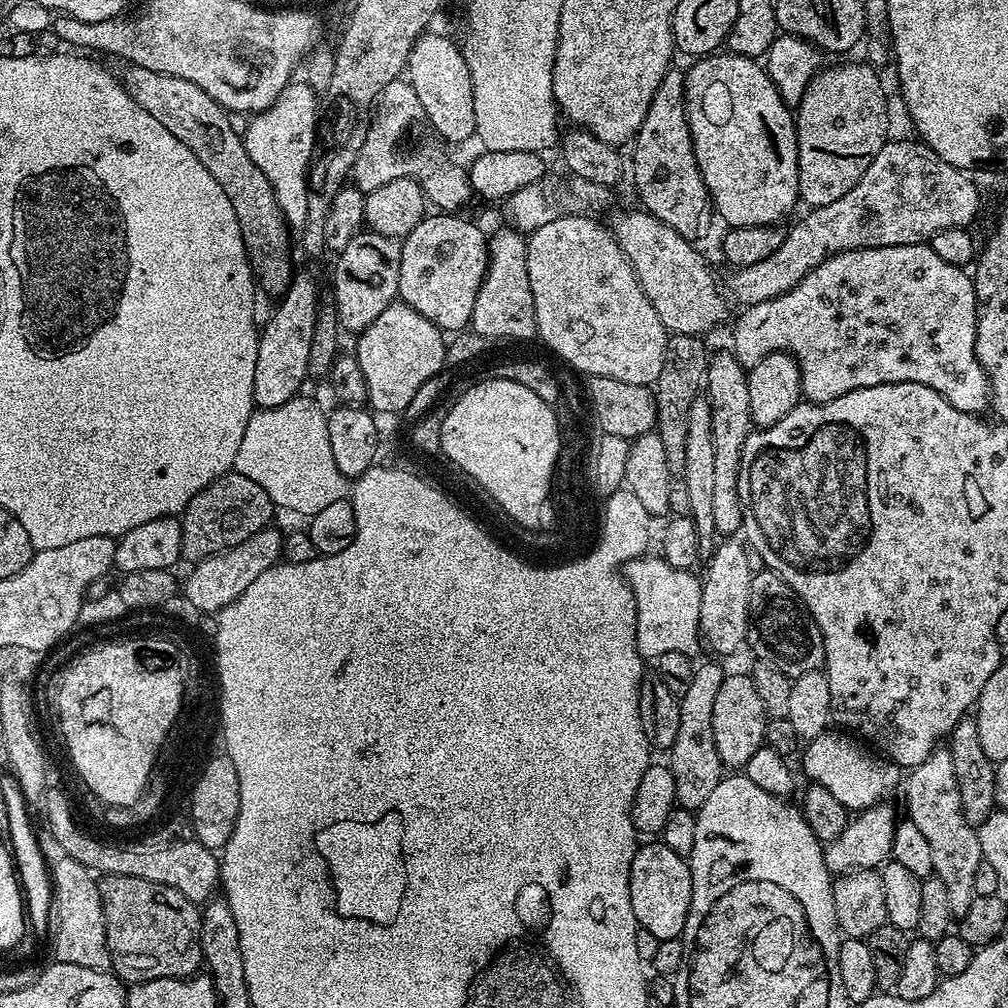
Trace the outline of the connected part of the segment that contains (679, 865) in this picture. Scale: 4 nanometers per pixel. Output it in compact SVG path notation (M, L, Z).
M662 842L641 843L630 866L630 906L634 906L637 925L650 930L650 934L660 941L683 937L691 897L692 869L689 861L674 854L674 850Z

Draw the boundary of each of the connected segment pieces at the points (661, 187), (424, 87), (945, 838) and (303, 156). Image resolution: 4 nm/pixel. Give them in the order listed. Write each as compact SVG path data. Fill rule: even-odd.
M678 68L668 69L662 82L658 82L658 90L654 90L654 98L650 98L650 110L646 110L646 118L634 137L636 149L632 160L630 156L630 180L632 176L636 192L644 203L641 204L643 211L666 222L670 230L678 230L682 238L696 242L714 221L714 209L694 158L684 105L685 73Z
M429 30L419 36L410 50L406 78L422 102L423 119L432 123L432 128L444 140L460 144L473 139L476 131L474 122L474 86L470 82L470 66L466 66L461 45L448 36L439 36Z
M938 746L917 768L907 773L902 784L904 804L908 807L907 819L918 826L930 845L934 858L934 875L946 885L946 899L950 902L953 917L963 918L970 910L970 902L977 896L974 890L974 873L984 855L980 845L979 831L968 823L962 810L962 798L958 794L958 778L954 774L954 762L947 747Z
M294 80L267 112L257 113L249 121L243 136L248 156L271 182L277 204L289 227L296 232L303 231L308 220L308 169L318 142L319 116L318 95L305 81Z

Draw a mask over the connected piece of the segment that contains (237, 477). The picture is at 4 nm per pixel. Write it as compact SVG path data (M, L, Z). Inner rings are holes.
M235 470L220 476L210 486L206 486L185 506L179 517L182 526L181 557L188 562L199 562L207 556L230 550L246 538L258 534L258 530L269 527L273 523L272 499L258 486L258 482L246 478L246 474L238 474Z

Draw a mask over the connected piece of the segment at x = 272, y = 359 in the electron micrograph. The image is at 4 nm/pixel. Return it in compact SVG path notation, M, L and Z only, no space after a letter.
M297 271L291 287L279 297L276 313L265 324L263 321L259 329L258 363L254 365L254 404L257 409L277 408L295 400L303 389L300 387L304 380L309 379L310 338L316 316L320 313L321 299L322 293L315 278L308 272Z

